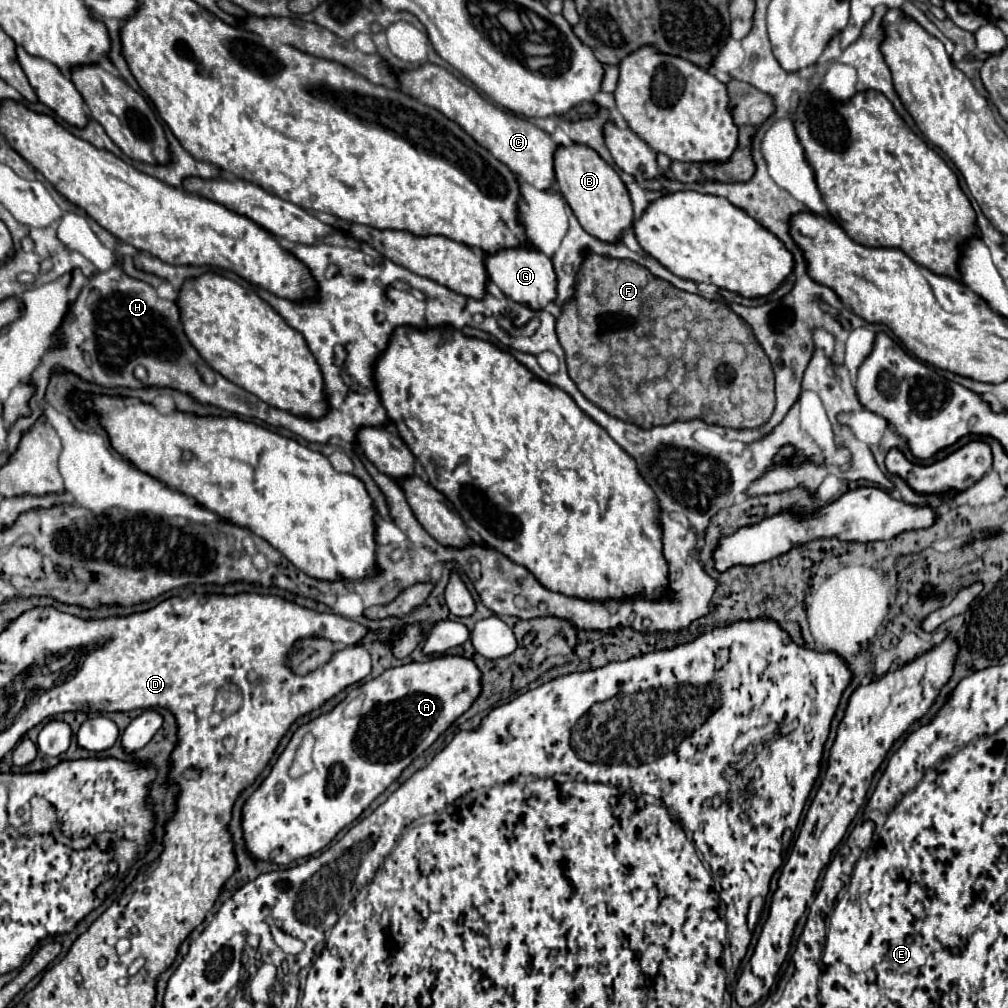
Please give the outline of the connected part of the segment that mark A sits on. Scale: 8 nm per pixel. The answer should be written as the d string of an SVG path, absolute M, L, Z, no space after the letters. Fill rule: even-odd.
M439 655L427 661L413 661L387 669L373 681L365 683L365 701L361 715L345 717L343 703L339 703L331 713L301 725L277 763L273 765L269 777L259 785L259 789L247 799L243 807L243 831L249 853L261 861L273 861L277 865L289 865L301 857L315 855L325 849L331 839L347 825L351 825L373 799L377 799L401 773L403 769L419 757L435 739L459 717L463 715L481 693L481 671L475 661L461 655ZM305 733L315 737L313 769L299 779L289 777L289 767L295 755L295 747L301 745ZM281 785L281 793L275 787Z

